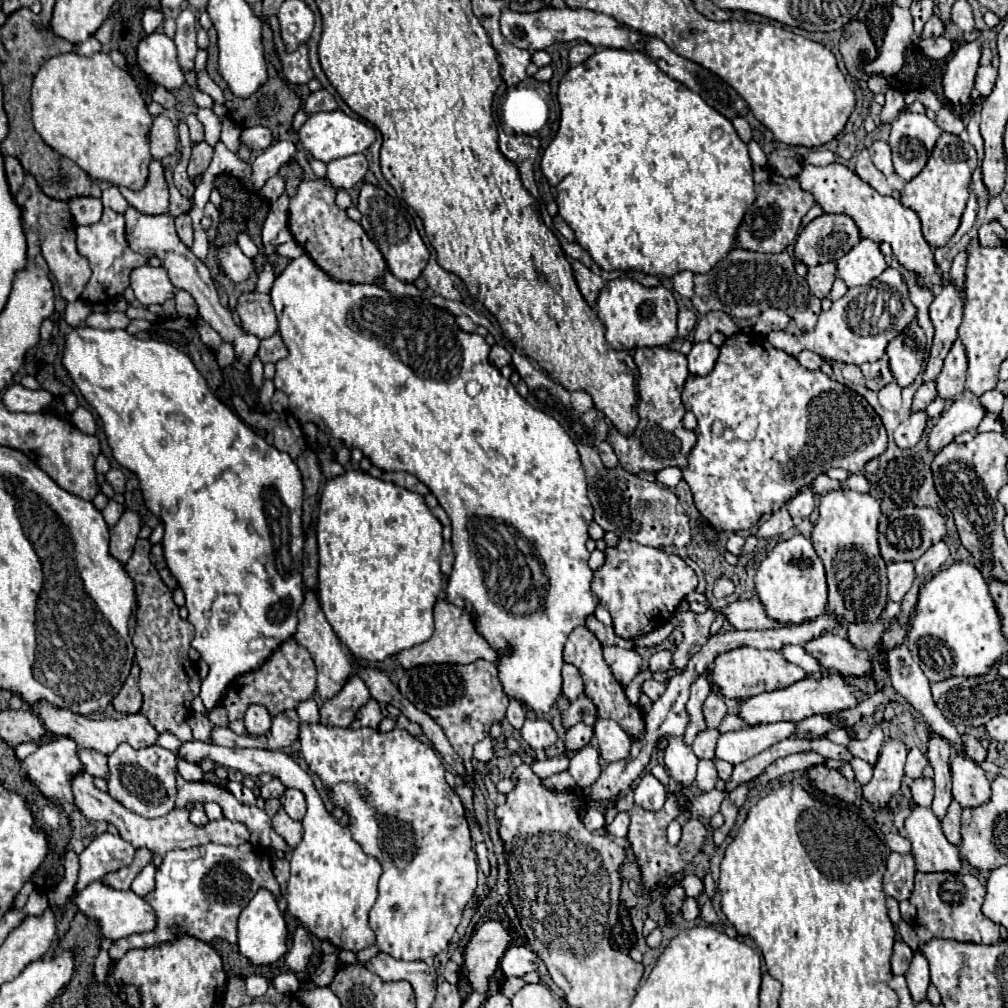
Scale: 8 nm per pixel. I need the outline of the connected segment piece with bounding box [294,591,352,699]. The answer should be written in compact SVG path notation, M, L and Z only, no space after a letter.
M306 591L304 605L298 611L298 631L294 635L294 641L300 643L314 659L314 665L316 665L316 671L318 671L318 695L322 699L330 699L336 693L340 693L340 689L344 687L344 683L352 675L350 657L344 651L344 647L342 647L338 635L334 633L332 625L324 617L324 611L322 611L322 607L318 603L318 597L312 591Z

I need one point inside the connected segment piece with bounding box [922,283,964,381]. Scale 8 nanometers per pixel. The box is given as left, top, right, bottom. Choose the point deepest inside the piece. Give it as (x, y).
(946, 310)

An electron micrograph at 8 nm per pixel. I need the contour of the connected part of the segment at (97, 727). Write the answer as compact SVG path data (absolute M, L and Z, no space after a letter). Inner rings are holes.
M40 703L36 711L32 711L34 715L42 717L42 721L46 723L46 727L56 733L56 735L68 735L72 737L80 747L84 749L94 749L94 751L100 751L102 755L110 755L120 743L128 743L132 745L134 749L142 749L142 747L150 747L156 743L158 739L158 733L156 729L148 723L148 719L140 713L134 713L134 715L124 715L122 719L102 719L102 721L92 721L84 715L76 715L68 709L58 709L58 707L52 707L48 703Z

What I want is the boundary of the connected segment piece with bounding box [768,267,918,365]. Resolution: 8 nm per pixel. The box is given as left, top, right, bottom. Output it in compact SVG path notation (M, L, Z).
M888 267L878 279L874 279L870 285L860 285L848 289L844 297L832 303L828 311L824 311L818 319L818 325L814 331L798 337L792 333L772 331L768 335L768 341L776 347L786 351L788 355L798 355L802 349L816 351L818 355L826 359L836 359L844 363L872 363L884 357L886 345L900 333L908 323L916 319L918 309L910 303L908 287L900 275L898 269Z

